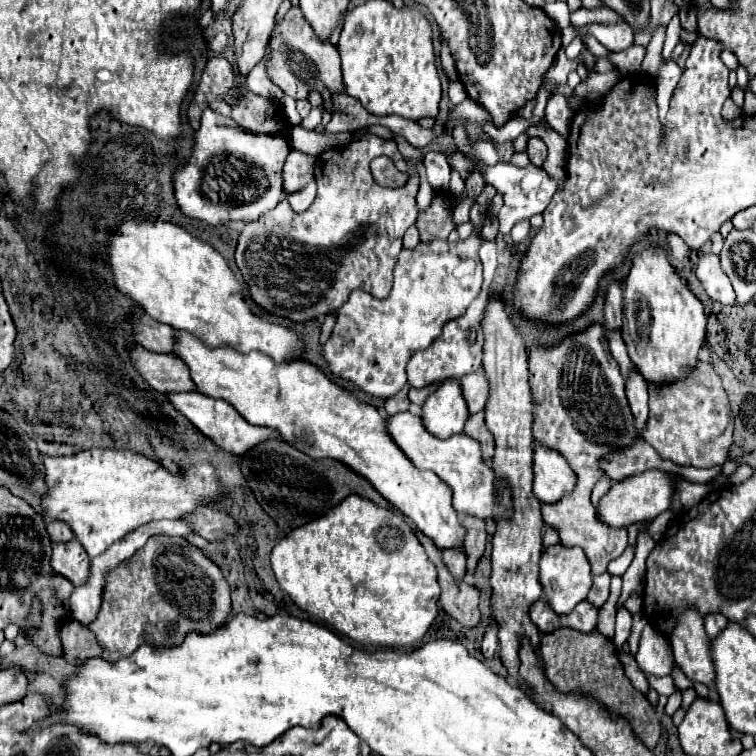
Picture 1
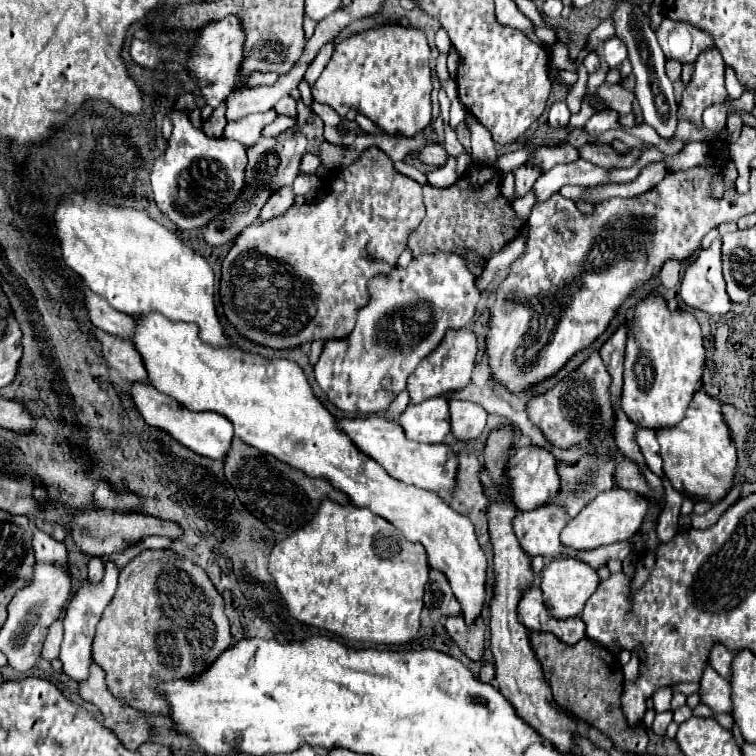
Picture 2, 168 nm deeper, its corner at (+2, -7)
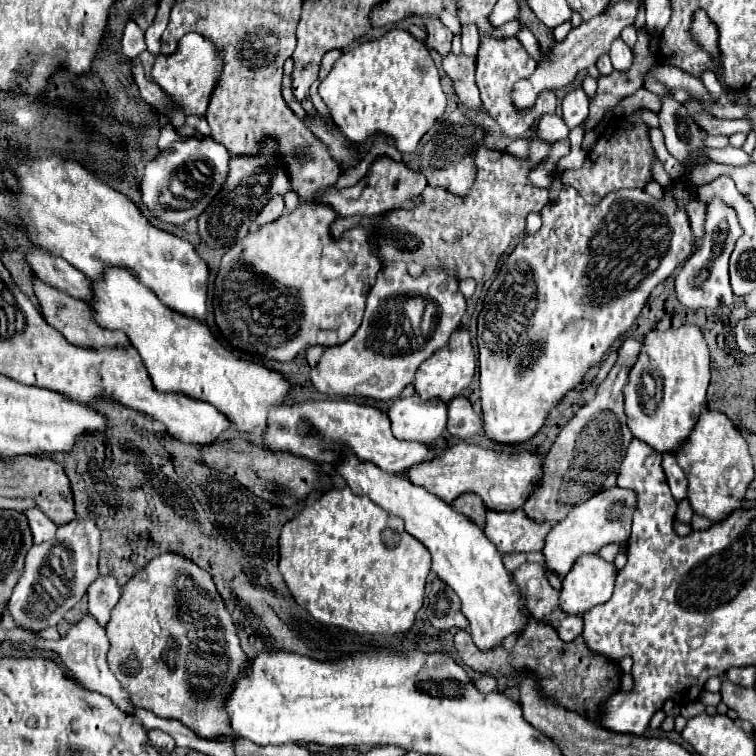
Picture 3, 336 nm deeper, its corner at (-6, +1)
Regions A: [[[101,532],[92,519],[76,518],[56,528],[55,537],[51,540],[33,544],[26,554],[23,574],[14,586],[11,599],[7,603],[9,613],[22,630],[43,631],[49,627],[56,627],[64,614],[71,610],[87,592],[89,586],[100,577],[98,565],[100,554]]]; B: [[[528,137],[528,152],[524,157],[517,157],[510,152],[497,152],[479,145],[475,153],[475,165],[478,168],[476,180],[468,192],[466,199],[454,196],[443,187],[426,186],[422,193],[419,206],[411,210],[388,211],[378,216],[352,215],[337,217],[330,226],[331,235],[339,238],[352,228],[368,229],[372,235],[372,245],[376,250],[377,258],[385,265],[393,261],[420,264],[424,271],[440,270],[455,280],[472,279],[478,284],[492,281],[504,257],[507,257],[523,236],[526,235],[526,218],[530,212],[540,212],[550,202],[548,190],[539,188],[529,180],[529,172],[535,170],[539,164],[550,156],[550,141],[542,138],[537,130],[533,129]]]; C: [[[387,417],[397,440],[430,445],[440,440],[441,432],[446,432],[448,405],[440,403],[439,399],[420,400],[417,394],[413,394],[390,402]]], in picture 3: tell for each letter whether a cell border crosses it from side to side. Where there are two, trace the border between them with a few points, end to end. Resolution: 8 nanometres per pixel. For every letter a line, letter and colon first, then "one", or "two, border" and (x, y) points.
A: one
B: one
C: one

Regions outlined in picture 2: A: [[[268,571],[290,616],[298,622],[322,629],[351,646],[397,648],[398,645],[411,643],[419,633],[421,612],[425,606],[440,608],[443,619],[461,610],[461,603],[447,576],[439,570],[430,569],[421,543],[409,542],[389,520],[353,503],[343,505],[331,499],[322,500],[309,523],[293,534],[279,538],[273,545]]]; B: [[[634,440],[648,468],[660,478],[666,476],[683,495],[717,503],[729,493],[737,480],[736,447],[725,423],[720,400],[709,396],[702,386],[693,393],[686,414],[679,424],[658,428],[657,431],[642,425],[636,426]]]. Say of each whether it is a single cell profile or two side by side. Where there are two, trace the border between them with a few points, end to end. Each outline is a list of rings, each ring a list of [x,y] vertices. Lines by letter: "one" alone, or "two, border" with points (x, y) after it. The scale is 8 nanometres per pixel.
A: two, border (430, 569), (423, 595), (426, 605)
B: two, border (656, 431), (655, 436), (659, 444), (661, 469), (664, 474)

